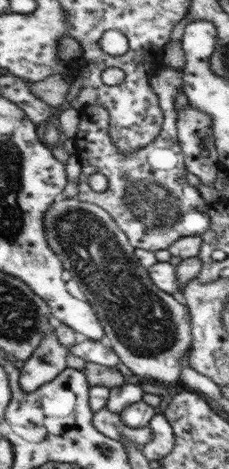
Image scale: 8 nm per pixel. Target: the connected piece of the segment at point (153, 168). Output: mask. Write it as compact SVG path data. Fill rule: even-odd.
M169 66L158 69L150 77L151 88L158 96L164 114L164 123L155 140L130 153L121 152L110 134L103 134L103 106L89 104L78 110L80 121L73 142L74 154L80 160L82 171L77 180L78 193L74 198L105 209L135 249L151 252L165 250L178 238L202 235L210 225L209 205L201 197L199 189L187 182L188 170L177 137L178 106L175 102L178 91L182 90L183 77L183 67L176 69ZM95 172L107 178L104 192L95 192L89 187L88 178Z

